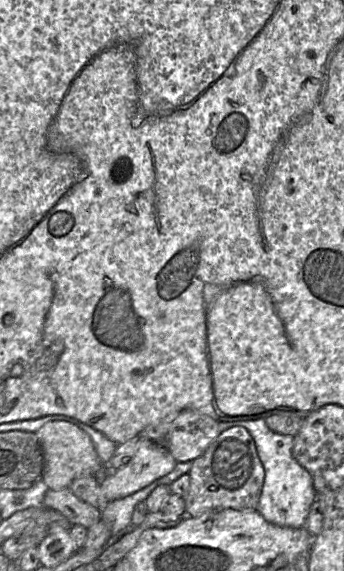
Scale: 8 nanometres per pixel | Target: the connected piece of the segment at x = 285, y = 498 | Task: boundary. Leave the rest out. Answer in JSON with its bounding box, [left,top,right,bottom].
[218,419,317,527]

